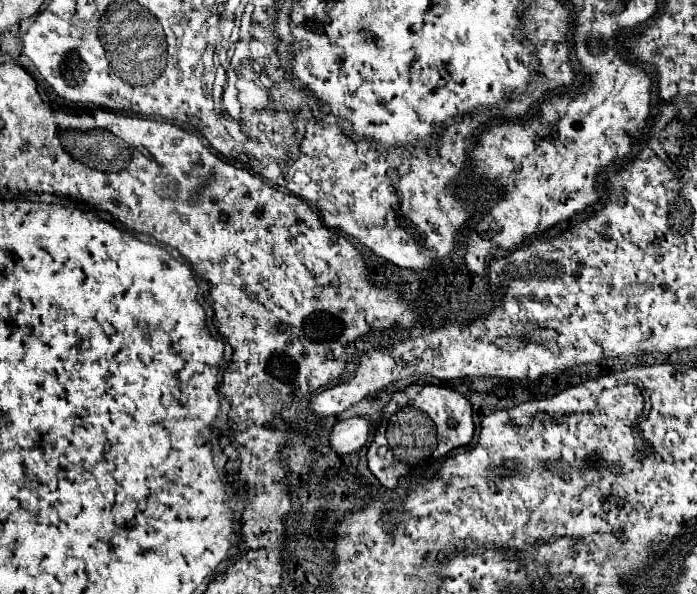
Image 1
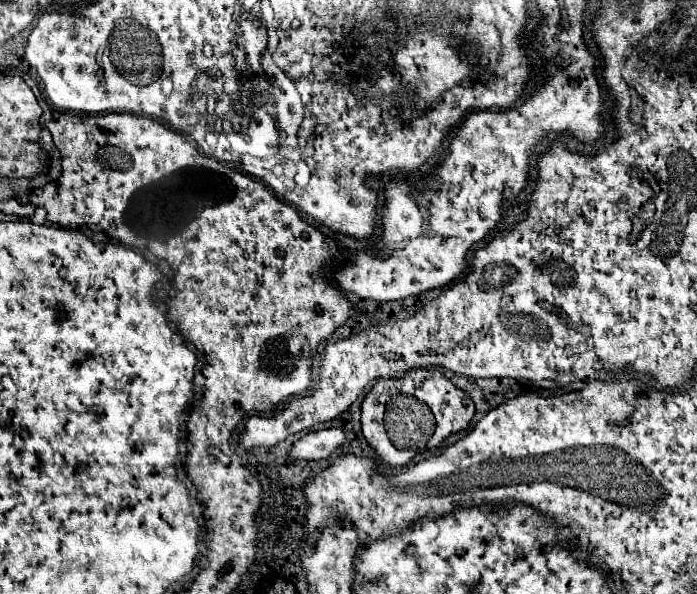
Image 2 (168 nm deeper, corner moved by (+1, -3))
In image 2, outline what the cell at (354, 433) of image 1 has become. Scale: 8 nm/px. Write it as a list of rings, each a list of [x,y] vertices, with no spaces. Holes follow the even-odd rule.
[[[323,429],[323,431],[313,431],[295,441],[289,449],[287,459],[289,461],[317,461],[317,459],[327,459],[331,453],[345,441],[343,429]]]

